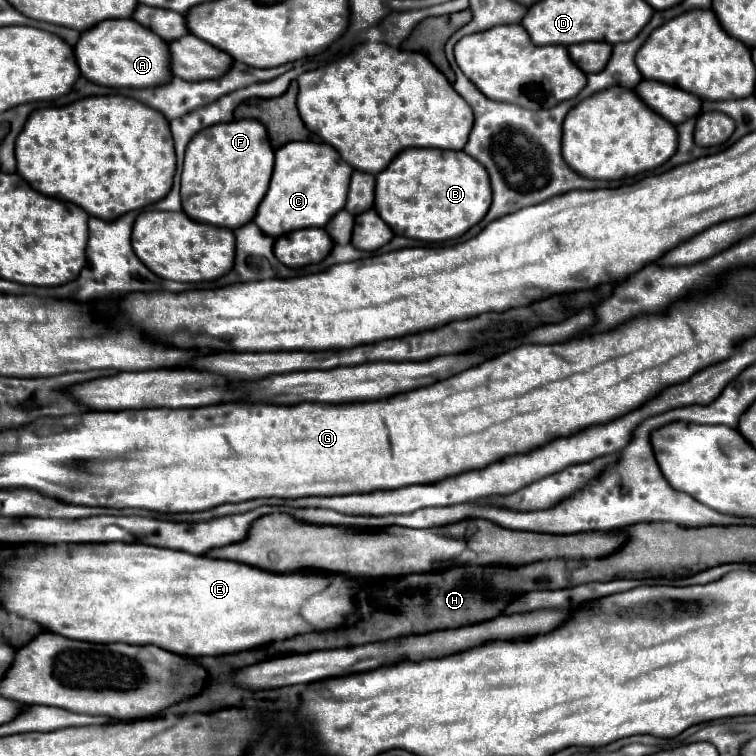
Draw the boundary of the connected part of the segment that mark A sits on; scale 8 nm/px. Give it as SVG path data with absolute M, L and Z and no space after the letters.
M104 20L96 24L92 30L86 30L78 44L74 46L76 62L82 72L82 76L94 84L108 86L108 88L144 88L144 86L160 86L160 82L166 82L168 76L174 78L174 74L168 74L168 44L160 42L152 30L144 30L138 22L128 20Z

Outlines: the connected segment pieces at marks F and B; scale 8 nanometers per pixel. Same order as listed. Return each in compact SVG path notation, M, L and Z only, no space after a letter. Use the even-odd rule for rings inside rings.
M240 120L200 130L186 148L182 170L182 198L184 212L202 224L220 228L242 228L256 216L274 168L274 150L268 132L260 122ZM232 164L232 166L228 166Z
M404 150L388 170L376 176L374 208L394 234L422 242L460 238L488 212L492 200L488 172L464 152L454 150Z

